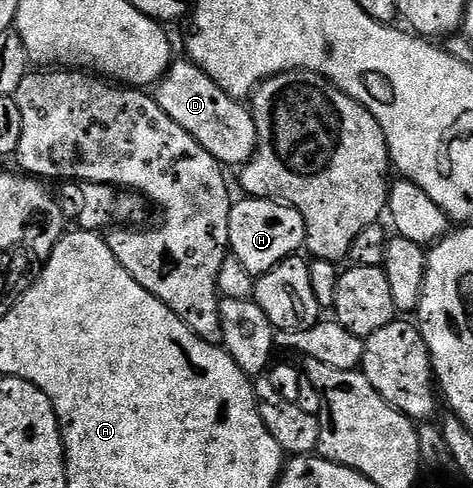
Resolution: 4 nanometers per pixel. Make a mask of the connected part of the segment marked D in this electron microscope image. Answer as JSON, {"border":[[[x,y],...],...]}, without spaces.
{"border":[[[174,60],[156,86],[155,96],[159,107],[163,107],[163,111],[167,111],[187,135],[195,138],[199,147],[211,151],[222,166],[243,167],[256,153],[257,124],[252,112],[227,95],[227,91],[223,91],[223,87],[219,87],[219,83],[215,83],[215,79],[211,79],[211,75],[204,73],[194,61]]]}

